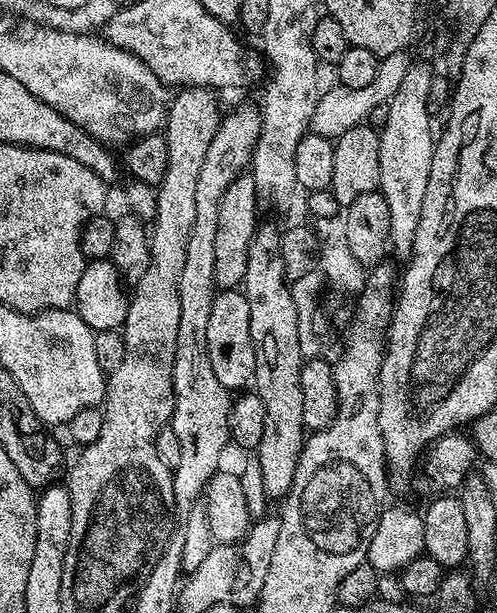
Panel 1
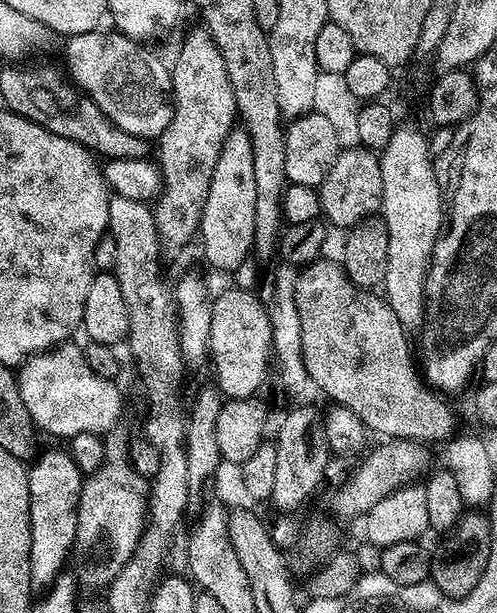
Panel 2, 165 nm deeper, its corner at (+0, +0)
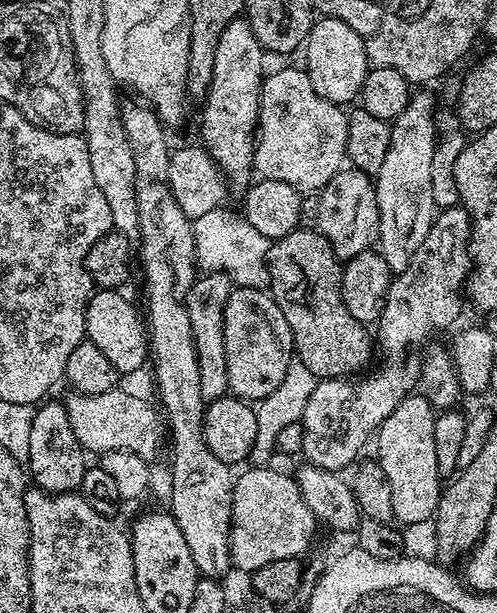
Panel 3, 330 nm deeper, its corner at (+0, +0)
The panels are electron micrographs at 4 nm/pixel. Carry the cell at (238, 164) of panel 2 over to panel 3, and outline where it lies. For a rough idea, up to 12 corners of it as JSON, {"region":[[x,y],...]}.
{"region":[[222,30],[202,147],[237,194],[254,180],[264,47]]}

